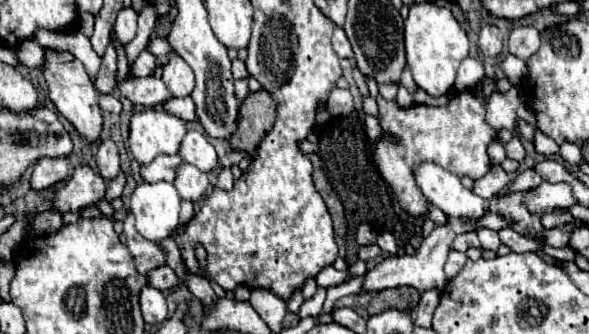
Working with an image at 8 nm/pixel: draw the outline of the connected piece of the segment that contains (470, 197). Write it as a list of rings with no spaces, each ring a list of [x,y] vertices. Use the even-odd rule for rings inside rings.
[[[436,164],[416,168],[416,182],[424,196],[446,216],[478,220],[486,212],[486,200],[464,188],[460,178]]]

